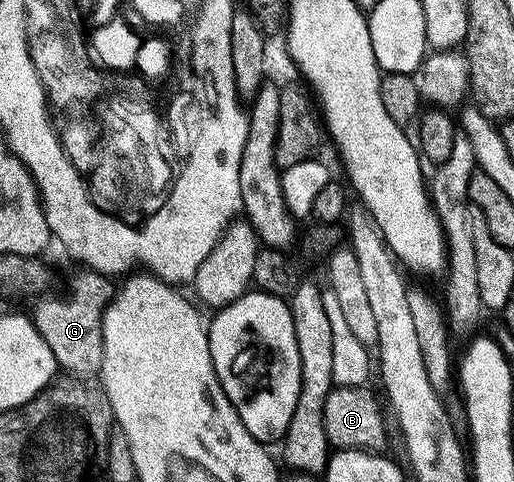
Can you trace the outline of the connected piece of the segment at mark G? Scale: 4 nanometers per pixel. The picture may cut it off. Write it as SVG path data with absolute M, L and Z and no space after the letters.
M78 271L70 281L71 293L67 297L50 297L46 295L32 312L34 325L40 331L44 343L52 347L56 355L59 370L75 377L93 378L101 374L104 360L104 339L102 338L102 315L104 301L98 296L102 289L98 286L99 278L90 271Z

